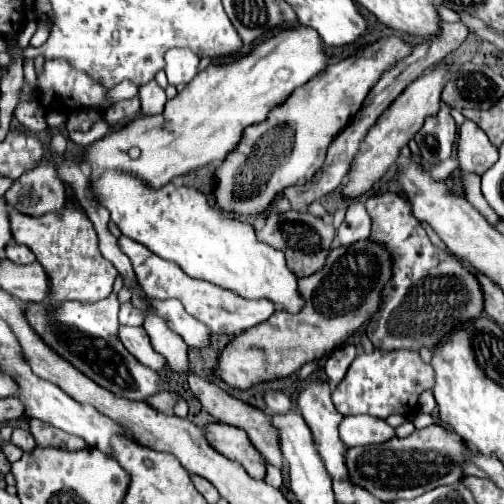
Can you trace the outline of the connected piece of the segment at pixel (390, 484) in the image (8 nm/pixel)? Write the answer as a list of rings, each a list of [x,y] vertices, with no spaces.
[[[432,424],[422,430],[414,430],[406,438],[392,438],[384,444],[374,444],[362,448],[346,450],[346,468],[352,484],[372,492],[382,502],[392,502],[396,498],[414,498],[432,488],[454,484],[462,478],[462,462],[466,450],[464,440],[438,424]]]

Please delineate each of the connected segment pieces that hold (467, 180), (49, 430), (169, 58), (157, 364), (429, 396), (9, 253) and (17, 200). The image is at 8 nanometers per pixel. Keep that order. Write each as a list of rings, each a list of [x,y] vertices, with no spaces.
[[[460,170],[460,176],[462,176],[462,188],[464,188],[464,194],[466,194],[466,200],[478,208],[478,212],[492,224],[496,226],[500,222],[500,216],[496,216],[496,212],[488,206],[488,202],[484,200],[482,192],[480,192],[480,176],[474,174],[474,172],[464,172]]]
[[[31,419],[29,426],[29,430],[38,446],[64,448],[66,452],[74,452],[74,450],[86,448],[86,442],[82,438],[66,434],[66,432],[62,432],[62,430],[38,419]]]
[[[172,48],[166,52],[164,60],[166,60],[164,72],[172,86],[190,84],[198,74],[200,58],[190,48]]]
[[[124,326],[120,328],[120,340],[126,346],[126,350],[136,356],[136,360],[148,368],[152,368],[154,372],[160,372],[166,366],[164,356],[160,356],[158,352],[154,352],[154,348],[150,346],[150,338],[146,334],[146,330],[142,326],[132,328],[132,326]]]
[[[426,390],[426,392],[422,392],[422,394],[420,394],[420,400],[418,400],[418,404],[420,404],[420,410],[422,410],[422,412],[434,414],[434,410],[436,410],[436,400],[434,400],[434,394],[432,394],[432,390]]]
[[[12,244],[12,246],[6,248],[6,258],[12,260],[14,264],[32,264],[32,262],[36,262],[36,256],[26,246],[18,246],[18,244]]]
[[[42,162],[36,170],[24,174],[4,194],[10,208],[28,216],[44,216],[62,210],[66,204],[66,188],[58,178],[52,162]]]

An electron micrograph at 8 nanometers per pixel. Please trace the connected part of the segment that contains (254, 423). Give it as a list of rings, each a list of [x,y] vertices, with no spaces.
[[[188,374],[188,384],[190,384],[192,394],[202,402],[202,406],[204,406],[216,420],[246,430],[250,442],[262,452],[262,456],[264,456],[272,466],[282,468],[282,454],[280,454],[280,446],[278,446],[278,436],[276,436],[276,430],[274,430],[272,424],[270,424],[270,416],[268,416],[268,414],[260,412],[260,410],[254,408],[254,406],[244,404],[242,400],[232,398],[228,392],[224,392],[222,388],[218,388],[214,382],[210,382],[210,380],[206,380],[206,378],[200,378],[198,374]]]

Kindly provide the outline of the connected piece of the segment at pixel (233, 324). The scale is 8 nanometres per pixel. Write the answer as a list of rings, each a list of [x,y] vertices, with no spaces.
[[[120,236],[118,244],[120,244],[120,250],[132,260],[138,284],[142,286],[142,290],[148,298],[154,298],[154,300],[176,298],[176,300],[180,300],[184,310],[188,314],[192,314],[196,320],[200,320],[202,324],[206,324],[212,334],[234,336],[234,330],[248,330],[248,328],[268,320],[274,312],[274,304],[270,300],[244,300],[242,296],[228,292],[226,288],[220,288],[220,286],[204,282],[204,280],[190,278],[180,270],[180,266],[176,266],[174,262],[162,260],[160,256],[152,254],[146,246],[140,246],[138,242],[134,242],[132,238]]]

